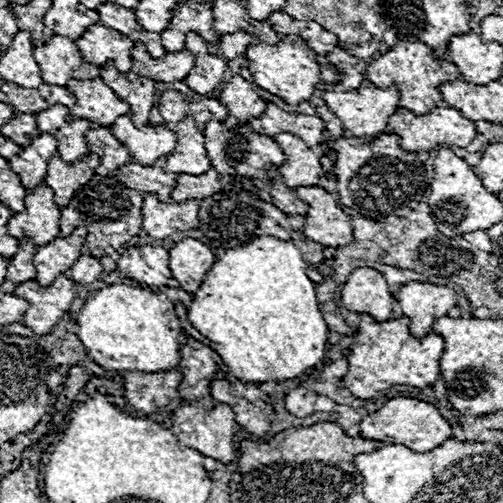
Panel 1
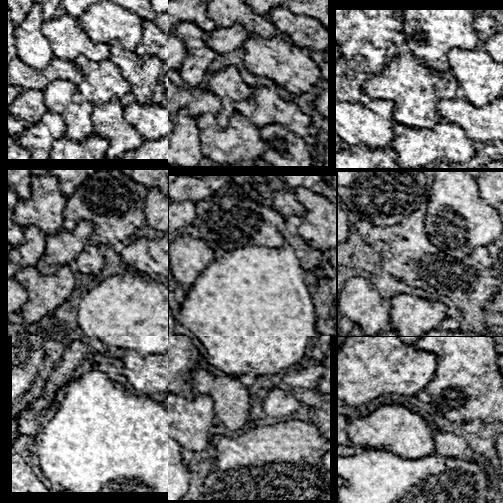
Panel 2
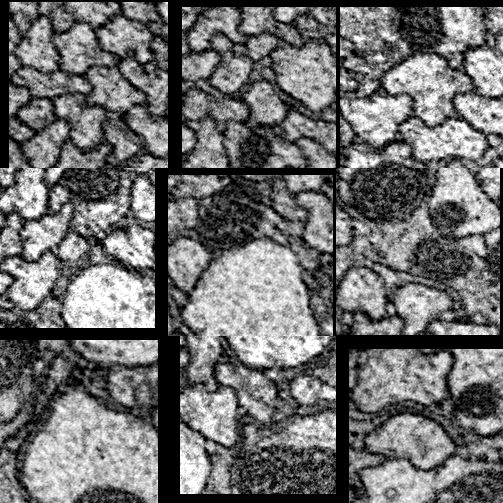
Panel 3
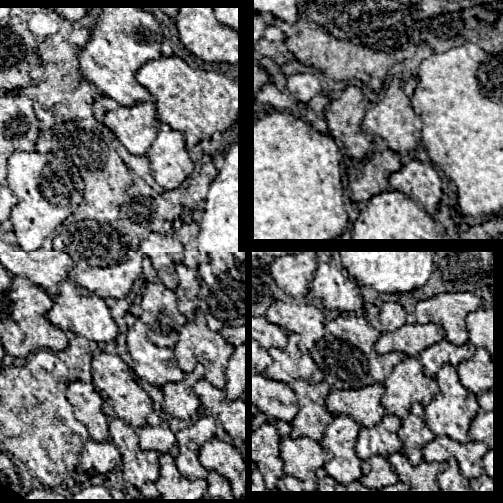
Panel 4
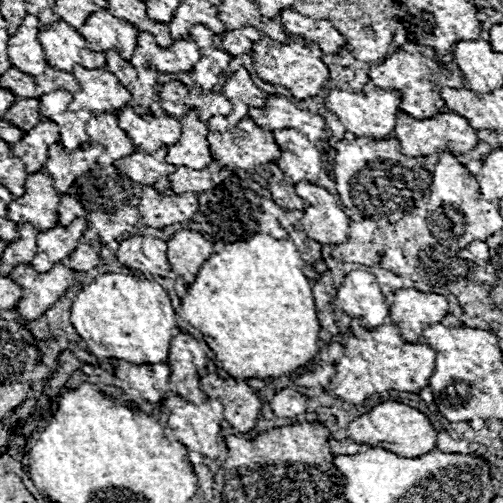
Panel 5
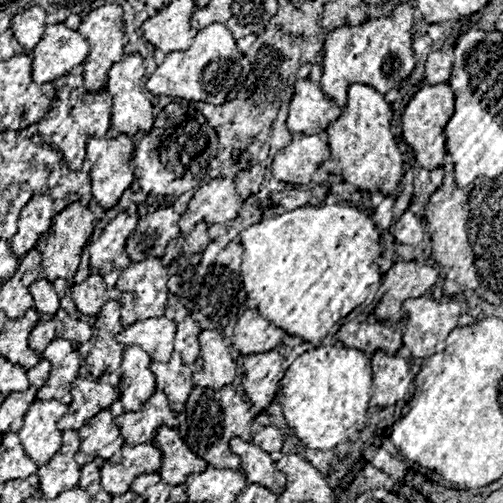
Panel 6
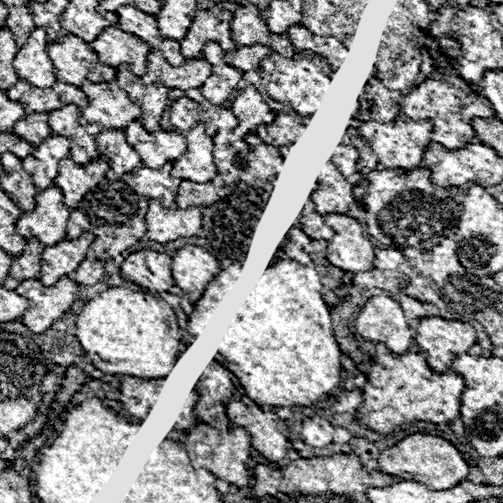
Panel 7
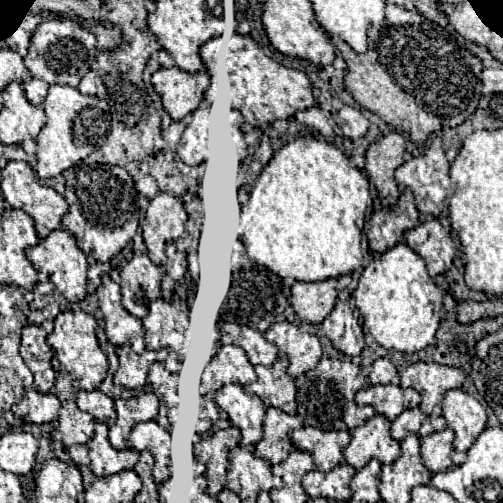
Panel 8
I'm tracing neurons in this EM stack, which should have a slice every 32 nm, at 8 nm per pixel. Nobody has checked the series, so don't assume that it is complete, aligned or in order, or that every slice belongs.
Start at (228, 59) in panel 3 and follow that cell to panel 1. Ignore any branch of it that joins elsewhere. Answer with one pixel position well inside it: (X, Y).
(208, 74)

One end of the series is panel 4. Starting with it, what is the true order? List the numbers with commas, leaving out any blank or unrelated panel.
4, 6, 2, 8, 5, 7, 1, 3

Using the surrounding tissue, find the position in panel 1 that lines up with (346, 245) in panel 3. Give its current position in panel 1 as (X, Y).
(350, 245)

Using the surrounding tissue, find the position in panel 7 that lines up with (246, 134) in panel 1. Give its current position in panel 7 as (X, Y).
(255, 143)

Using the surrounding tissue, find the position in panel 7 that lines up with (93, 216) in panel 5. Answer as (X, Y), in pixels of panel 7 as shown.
(99, 231)

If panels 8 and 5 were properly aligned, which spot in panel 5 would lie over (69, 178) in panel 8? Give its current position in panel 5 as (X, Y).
(422, 175)

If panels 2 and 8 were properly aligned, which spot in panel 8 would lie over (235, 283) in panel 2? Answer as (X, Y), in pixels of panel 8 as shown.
(298, 249)

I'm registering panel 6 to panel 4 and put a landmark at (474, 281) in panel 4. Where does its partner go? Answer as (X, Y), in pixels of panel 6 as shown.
(343, 490)

